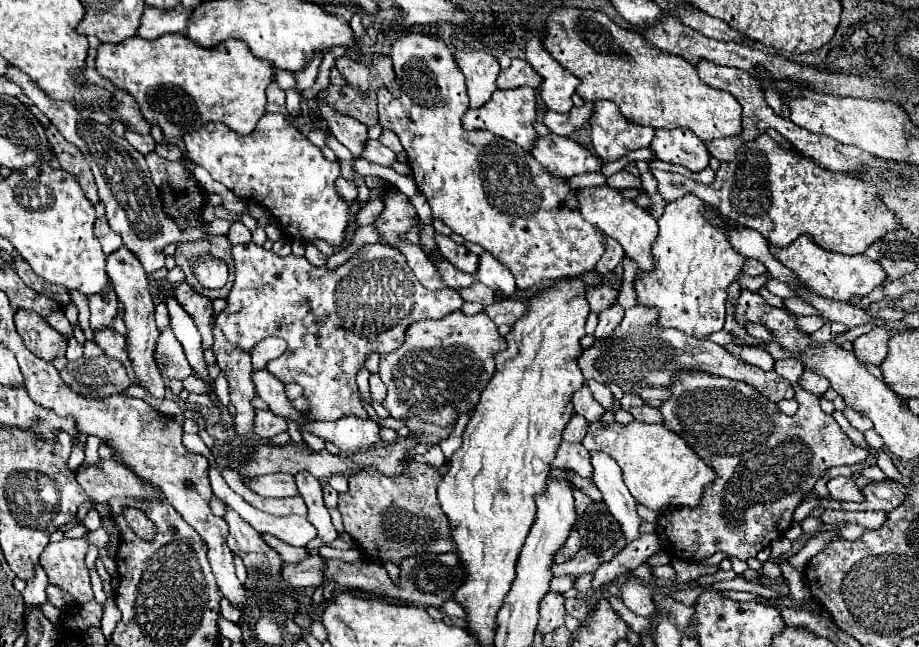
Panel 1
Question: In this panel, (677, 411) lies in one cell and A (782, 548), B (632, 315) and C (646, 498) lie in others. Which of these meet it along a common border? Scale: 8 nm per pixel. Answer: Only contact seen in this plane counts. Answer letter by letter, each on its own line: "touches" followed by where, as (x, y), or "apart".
A: touches (775, 539)
B: touches (724, 377)
C: touches (701, 460)

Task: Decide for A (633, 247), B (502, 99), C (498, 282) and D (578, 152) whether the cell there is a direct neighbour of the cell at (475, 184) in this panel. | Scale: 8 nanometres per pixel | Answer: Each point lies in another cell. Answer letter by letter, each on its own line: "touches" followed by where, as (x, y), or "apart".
A: touches (582, 216)
B: touches (490, 133)
C: touches (505, 267)
D: touches (544, 168)

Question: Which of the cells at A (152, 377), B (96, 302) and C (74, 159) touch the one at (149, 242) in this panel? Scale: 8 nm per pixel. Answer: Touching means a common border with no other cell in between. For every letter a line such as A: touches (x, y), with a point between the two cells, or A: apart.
A: touches (136, 257)
B: apart
C: touches (82, 155)

